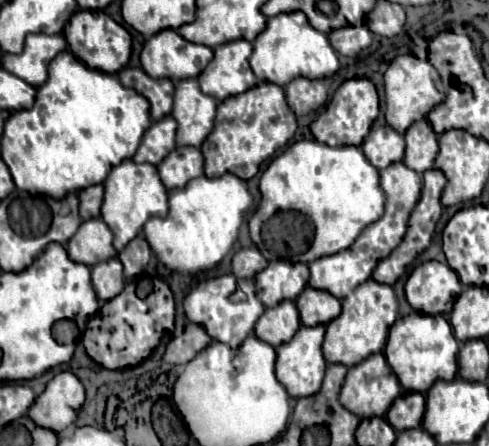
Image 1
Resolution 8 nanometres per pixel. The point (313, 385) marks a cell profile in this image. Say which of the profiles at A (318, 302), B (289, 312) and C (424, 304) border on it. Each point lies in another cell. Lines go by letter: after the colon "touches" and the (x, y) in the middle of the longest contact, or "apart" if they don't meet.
A: touches (312, 325)
B: touches (290, 339)
C: apart

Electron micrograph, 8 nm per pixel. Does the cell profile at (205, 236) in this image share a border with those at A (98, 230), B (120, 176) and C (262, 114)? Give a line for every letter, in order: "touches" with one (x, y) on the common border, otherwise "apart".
A: apart
B: touches (158, 216)
C: touches (224, 173)

